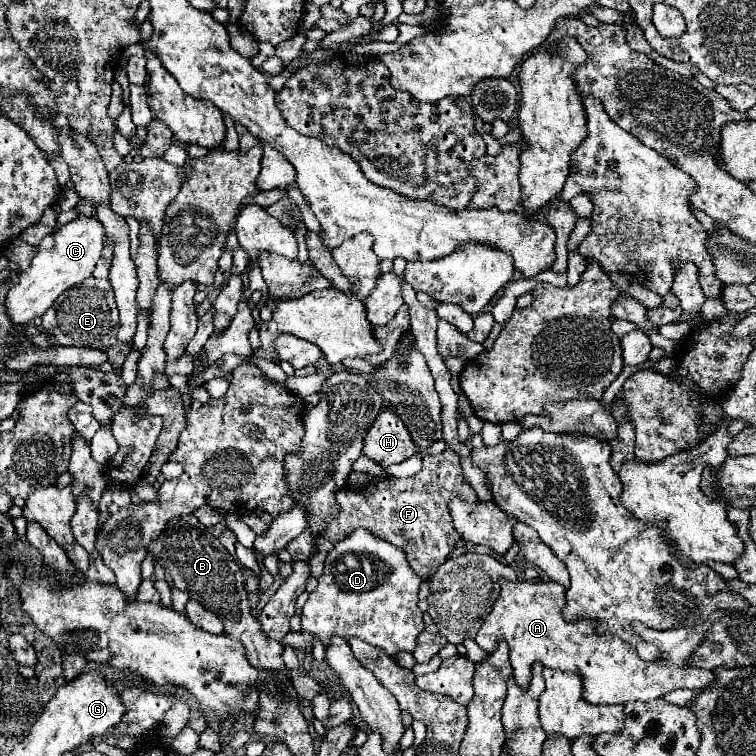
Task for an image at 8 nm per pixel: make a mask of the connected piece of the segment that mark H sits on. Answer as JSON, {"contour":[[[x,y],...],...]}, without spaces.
{"contour":[[[382,410],[366,434],[364,456],[380,466],[400,464],[416,454],[416,444],[394,410]]]}

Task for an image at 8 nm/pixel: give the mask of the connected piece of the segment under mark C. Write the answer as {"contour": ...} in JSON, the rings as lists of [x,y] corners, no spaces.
{"contour":[[[78,216],[76,220],[62,226],[54,236],[54,246],[50,250],[38,250],[38,254],[32,258],[30,268],[26,272],[20,272],[18,284],[8,290],[4,304],[10,322],[14,326],[28,326],[34,318],[42,316],[64,290],[84,282],[92,274],[104,244],[104,228],[100,226],[100,222],[96,222],[94,216]]]}

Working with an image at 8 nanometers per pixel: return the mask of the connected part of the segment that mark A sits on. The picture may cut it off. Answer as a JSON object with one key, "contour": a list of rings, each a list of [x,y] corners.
{"contour":[[[502,580],[502,592],[500,598],[496,600],[496,604],[492,606],[490,616],[484,620],[478,636],[476,636],[476,644],[492,654],[492,650],[496,650],[498,638],[504,638],[510,646],[510,662],[514,668],[514,680],[518,686],[526,686],[528,688],[528,680],[530,680],[530,670],[534,662],[542,662],[542,666],[546,668],[554,668],[554,670],[570,670],[576,672],[582,680],[584,680],[584,692],[582,698],[590,704],[624,704],[630,700],[656,700],[660,696],[664,696],[666,692],[672,692],[676,688],[690,688],[694,692],[700,692],[704,686],[708,686],[708,682],[712,682],[714,672],[710,670],[700,670],[700,668],[690,668],[688,666],[688,654],[692,654],[692,650],[700,644],[704,632],[708,632],[708,628],[712,626],[712,622],[716,622],[718,618],[724,616],[724,612],[714,612],[711,614],[708,622],[691,628],[674,628],[674,630],[652,630],[646,628],[644,624],[638,622],[638,632],[646,642],[656,644],[662,650],[662,658],[658,662],[644,662],[638,654],[636,648],[616,636],[610,634],[598,634],[594,630],[594,622],[592,620],[576,620],[576,622],[566,622],[562,616],[562,608],[564,608],[564,588],[556,582],[508,582]]]}

